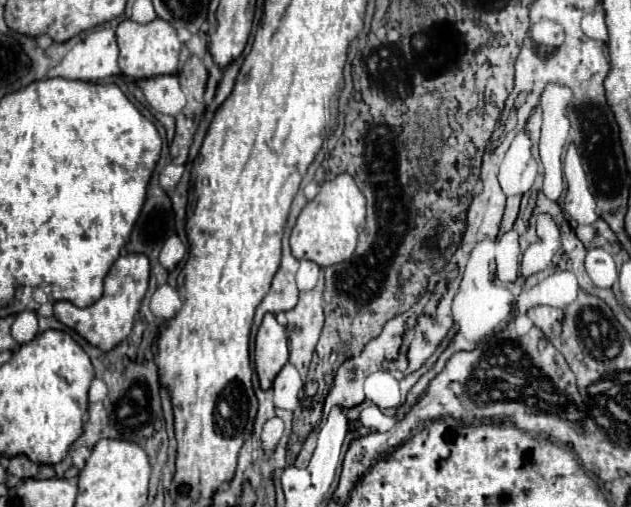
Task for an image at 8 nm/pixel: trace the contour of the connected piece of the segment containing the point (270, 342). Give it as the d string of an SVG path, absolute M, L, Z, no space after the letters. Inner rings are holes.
M272 313L264 315L262 325L258 329L254 363L260 387L264 391L272 387L274 377L288 363L288 333L286 327L280 325Z

